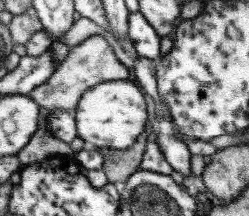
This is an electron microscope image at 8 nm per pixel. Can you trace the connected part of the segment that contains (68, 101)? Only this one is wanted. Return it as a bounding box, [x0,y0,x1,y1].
[29,34,132,114]

